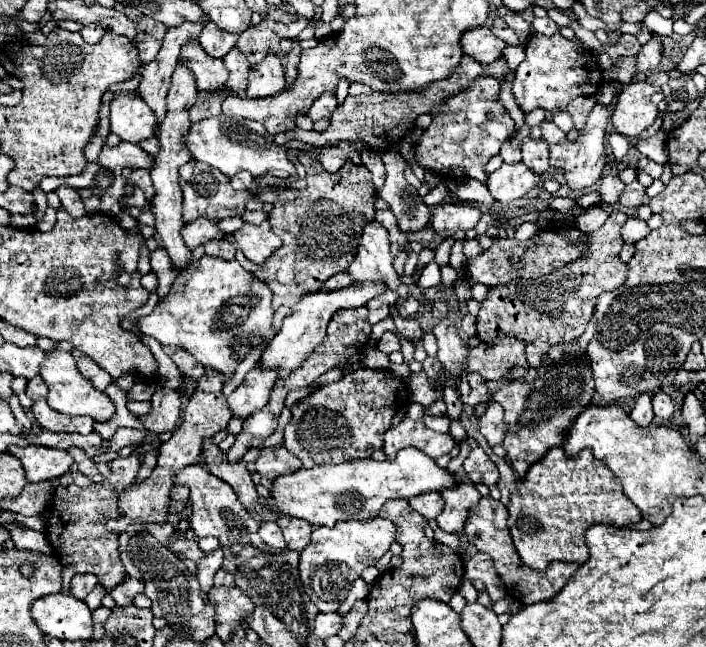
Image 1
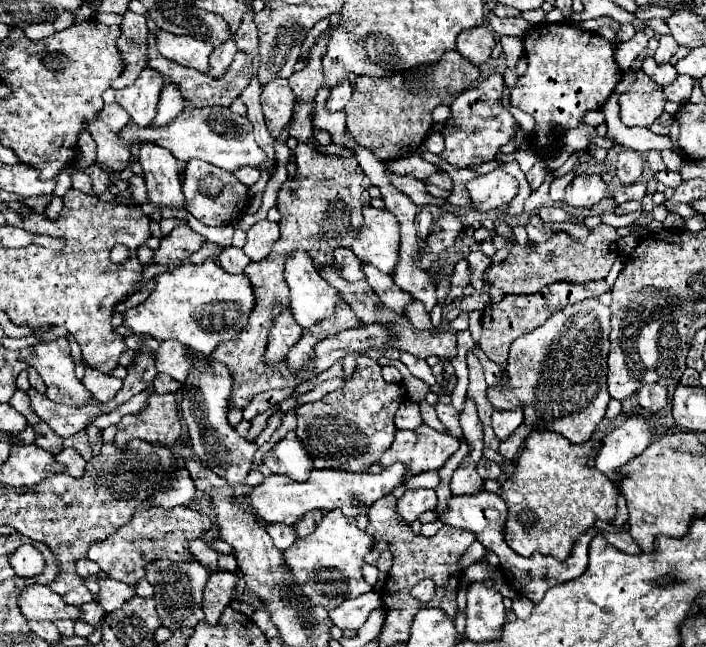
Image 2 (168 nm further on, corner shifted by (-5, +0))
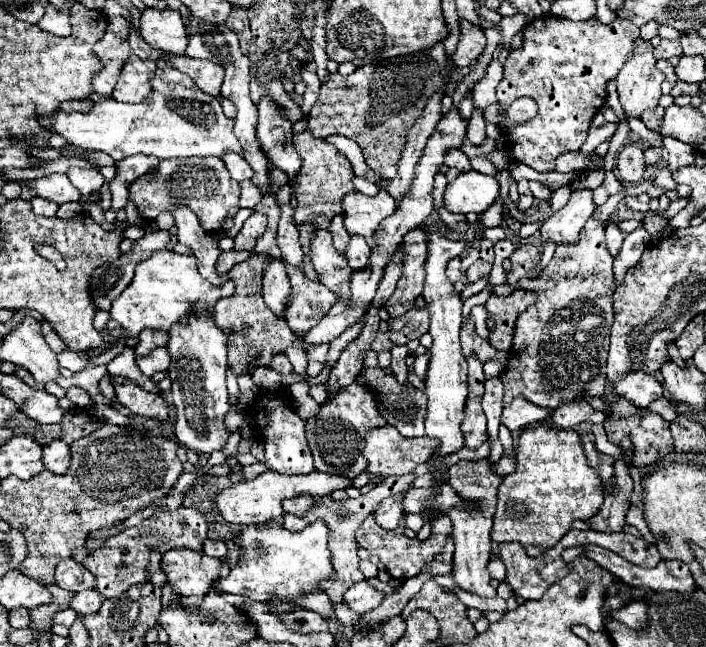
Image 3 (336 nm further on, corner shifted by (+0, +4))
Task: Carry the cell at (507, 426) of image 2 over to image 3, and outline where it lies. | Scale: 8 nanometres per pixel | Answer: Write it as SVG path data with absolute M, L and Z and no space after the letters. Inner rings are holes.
M514 398L510 406L504 408L502 412L502 424L514 432L514 430L522 430L524 426L528 424L534 424L534 422L542 422L546 420L548 416L552 414L552 410L544 410L544 408L538 408L534 406L532 402L524 400L524 398Z

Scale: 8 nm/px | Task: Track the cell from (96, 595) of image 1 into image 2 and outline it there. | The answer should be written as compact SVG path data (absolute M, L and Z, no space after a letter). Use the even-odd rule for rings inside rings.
M89 602L81 606L81 620L85 620L91 626L97 626L103 620L105 612L101 610L101 606L97 606L97 602Z

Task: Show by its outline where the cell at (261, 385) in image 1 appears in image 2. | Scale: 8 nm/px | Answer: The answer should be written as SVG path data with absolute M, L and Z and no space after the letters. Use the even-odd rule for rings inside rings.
M285 308L281 314L273 320L273 326L269 330L269 346L265 352L267 364L279 364L281 358L287 356L289 348L301 338L301 326L293 320L291 310Z

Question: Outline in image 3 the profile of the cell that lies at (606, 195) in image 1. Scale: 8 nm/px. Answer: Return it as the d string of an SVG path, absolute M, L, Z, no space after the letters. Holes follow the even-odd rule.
M628 144L620 154L618 154L618 174L624 182L638 182L644 172L644 156L638 144Z

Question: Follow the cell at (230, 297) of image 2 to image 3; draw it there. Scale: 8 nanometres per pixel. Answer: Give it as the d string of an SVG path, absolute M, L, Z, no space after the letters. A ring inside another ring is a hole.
M160 250L160 252L152 254L152 258L140 262L136 266L132 284L112 302L110 316L124 328L126 336L138 336L144 328L170 330L176 322L184 322L184 318L188 318L188 314L192 312L192 306L196 302L206 306L208 318L214 318L214 304L220 298L232 296L232 290L234 290L230 278L226 278L226 276L220 276L220 278L224 284L214 286L200 276L196 258Z

